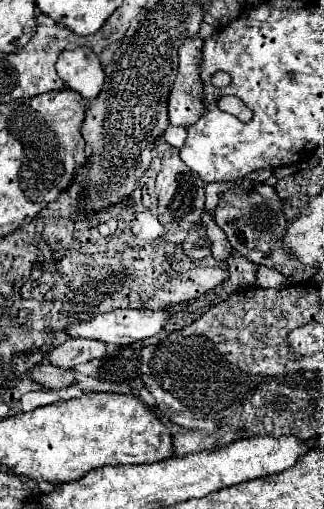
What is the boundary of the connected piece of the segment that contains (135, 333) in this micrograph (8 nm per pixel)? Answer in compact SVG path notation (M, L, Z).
M116 309L116 311L108 311L108 313L98 313L96 317L88 319L88 321L78 321L68 325L64 331L76 339L96 339L96 341L104 341L104 343L112 343L112 345L126 345L126 343L134 343L146 337L156 335L170 317L164 317L164 311L138 311L138 309Z

